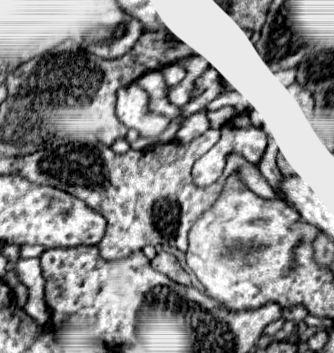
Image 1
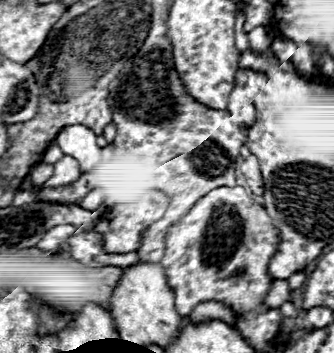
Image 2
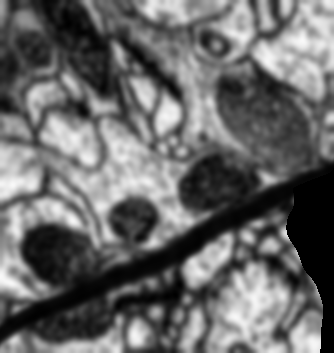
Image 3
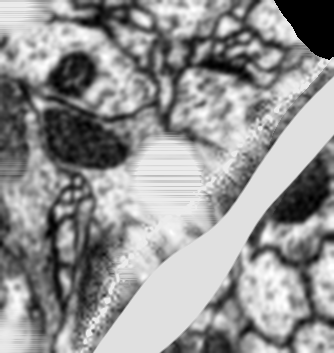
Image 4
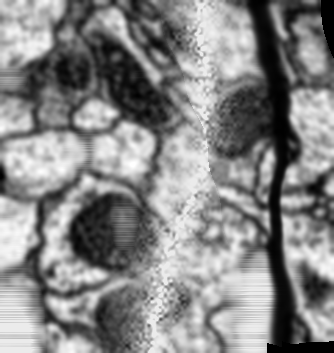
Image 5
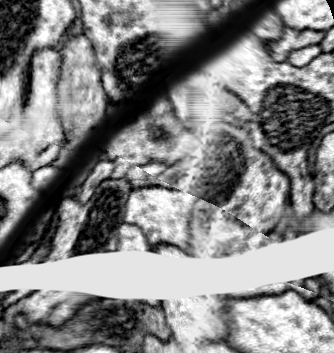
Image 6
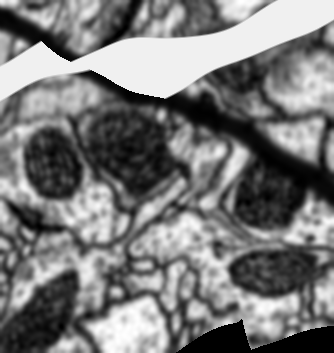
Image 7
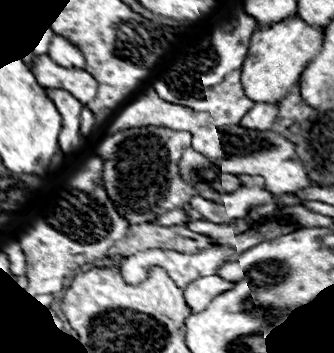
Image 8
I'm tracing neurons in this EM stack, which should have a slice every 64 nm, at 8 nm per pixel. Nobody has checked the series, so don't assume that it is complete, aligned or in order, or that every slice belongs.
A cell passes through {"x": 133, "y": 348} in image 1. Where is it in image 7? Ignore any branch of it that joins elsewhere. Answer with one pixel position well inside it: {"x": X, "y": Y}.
{"x": 251, "y": 279}

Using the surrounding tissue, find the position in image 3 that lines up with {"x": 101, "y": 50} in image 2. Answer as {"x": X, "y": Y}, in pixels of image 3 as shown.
{"x": 266, "y": 131}

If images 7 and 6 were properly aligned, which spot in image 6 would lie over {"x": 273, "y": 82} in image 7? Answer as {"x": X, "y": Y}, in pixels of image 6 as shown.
{"x": 147, "y": 338}

